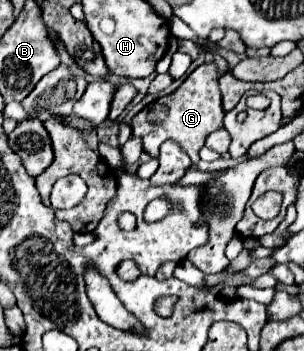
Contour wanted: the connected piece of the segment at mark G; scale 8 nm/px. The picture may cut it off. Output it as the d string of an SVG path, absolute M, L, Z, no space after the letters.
M200 65L198 69L194 69L184 83L170 95L156 99L154 103L150 103L148 107L144 107L140 113L136 113L132 117L132 137L140 137L144 151L158 159L158 149L164 141L172 139L176 143L182 143L182 149L188 153L188 157L192 159L192 163L198 163L198 151L204 147L204 141L210 133L222 129L224 125L224 107L222 107L222 97L218 85L220 75L216 71L216 65Z

